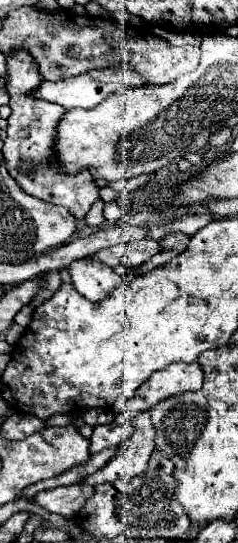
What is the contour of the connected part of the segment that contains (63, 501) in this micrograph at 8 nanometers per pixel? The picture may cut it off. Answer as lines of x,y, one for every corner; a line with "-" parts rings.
78,482
78,484
70,484
70,486
60,486
54,490
44,490
38,492
38,496
34,496
34,502
40,504
42,508
46,508
48,512
60,514
64,518
74,518
82,504
94,494
94,486

